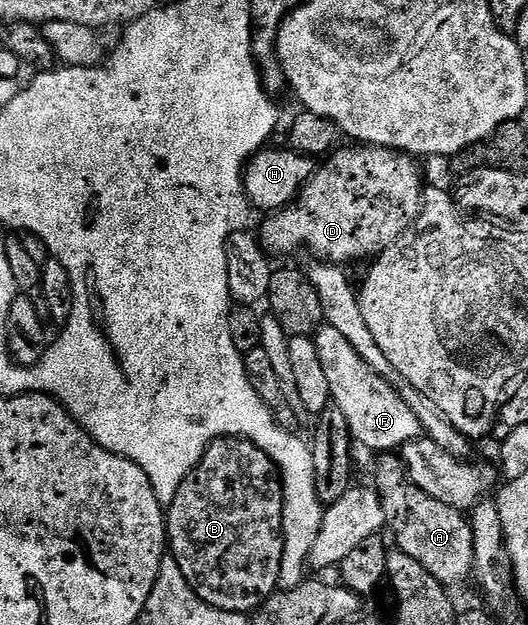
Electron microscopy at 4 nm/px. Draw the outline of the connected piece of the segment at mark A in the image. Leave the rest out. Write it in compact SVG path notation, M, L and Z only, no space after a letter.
M382 455L377 458L378 466L374 469L373 488L378 491L378 498L384 507L384 519L388 533L394 536L397 548L404 555L412 555L428 575L435 577L441 585L453 587L461 581L471 580L474 573L474 536L467 514L460 509L448 507L448 503L440 503L440 499L432 499L432 495L424 495L420 487L410 481L402 458L398 455Z

